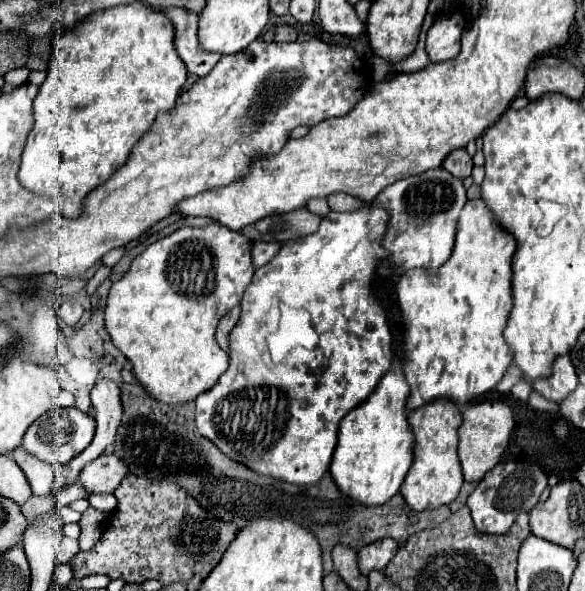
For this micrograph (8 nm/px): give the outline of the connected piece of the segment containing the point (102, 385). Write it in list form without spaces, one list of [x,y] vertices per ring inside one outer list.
[[[101,379],[97,381],[97,385],[91,391],[91,401],[95,407],[95,419],[97,419],[97,433],[95,439],[91,441],[91,447],[87,447],[87,451],[83,451],[83,455],[77,455],[69,465],[67,465],[67,473],[65,473],[65,485],[55,487],[53,495],[57,495],[59,491],[65,491],[71,483],[77,481],[79,471],[91,463],[93,459],[97,459],[99,455],[103,455],[113,443],[115,443],[115,435],[117,435],[117,427],[121,423],[123,417],[123,407],[121,407],[121,391],[117,387],[117,383],[109,381],[109,379]]]

